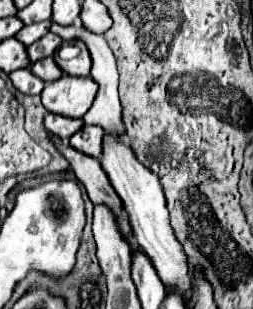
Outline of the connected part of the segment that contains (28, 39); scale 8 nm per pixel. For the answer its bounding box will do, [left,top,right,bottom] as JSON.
[16,21,50,47]

